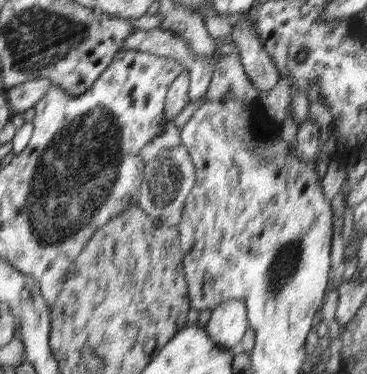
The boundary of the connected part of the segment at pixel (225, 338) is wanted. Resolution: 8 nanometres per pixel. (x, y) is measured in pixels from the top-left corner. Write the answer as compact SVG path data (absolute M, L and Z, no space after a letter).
M228 300L221 303L216 309L211 311L210 320L204 328L207 331L208 337L219 346L237 349L238 343L249 328L244 302L242 300Z

